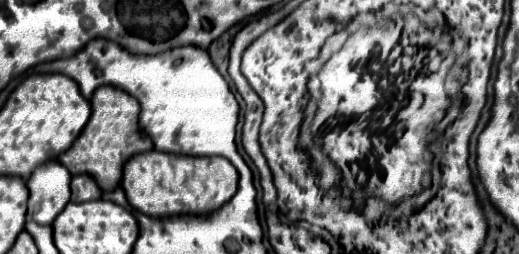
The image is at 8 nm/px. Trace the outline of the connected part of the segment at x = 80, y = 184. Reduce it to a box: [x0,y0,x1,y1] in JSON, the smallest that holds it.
[72,174,102,202]

